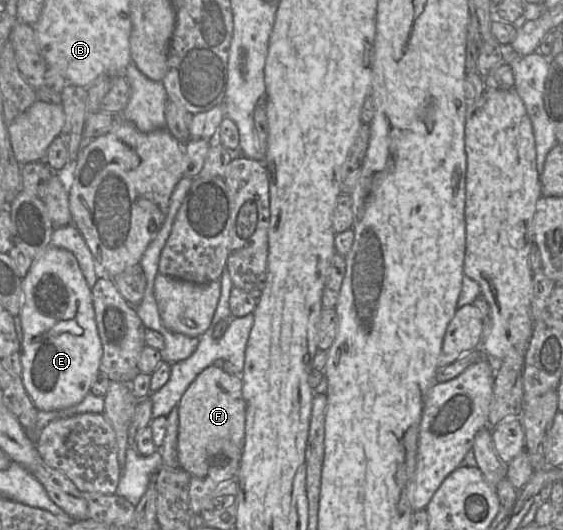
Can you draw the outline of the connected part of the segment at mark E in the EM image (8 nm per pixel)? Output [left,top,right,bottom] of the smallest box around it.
[21,245,103,411]

